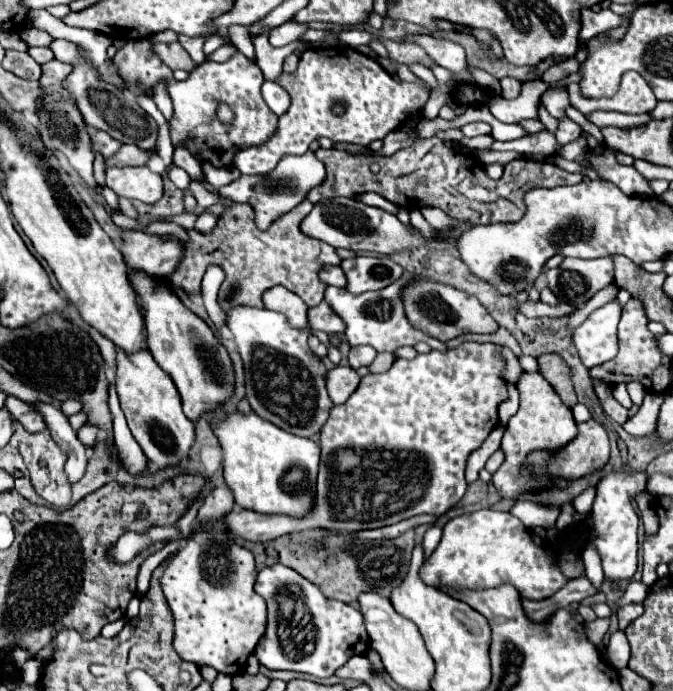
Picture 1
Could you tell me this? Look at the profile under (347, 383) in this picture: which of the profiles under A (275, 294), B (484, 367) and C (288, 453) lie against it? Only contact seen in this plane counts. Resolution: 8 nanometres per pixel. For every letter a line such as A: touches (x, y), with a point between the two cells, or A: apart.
A: apart
B: touches (350, 395)
C: apart

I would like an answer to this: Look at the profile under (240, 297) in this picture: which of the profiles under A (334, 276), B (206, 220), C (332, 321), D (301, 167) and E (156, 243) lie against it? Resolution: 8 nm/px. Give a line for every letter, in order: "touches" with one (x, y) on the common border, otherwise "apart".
A: touches (319, 270)
B: touches (205, 232)
C: touches (316, 305)
D: touches (242, 202)
E: touches (180, 261)

